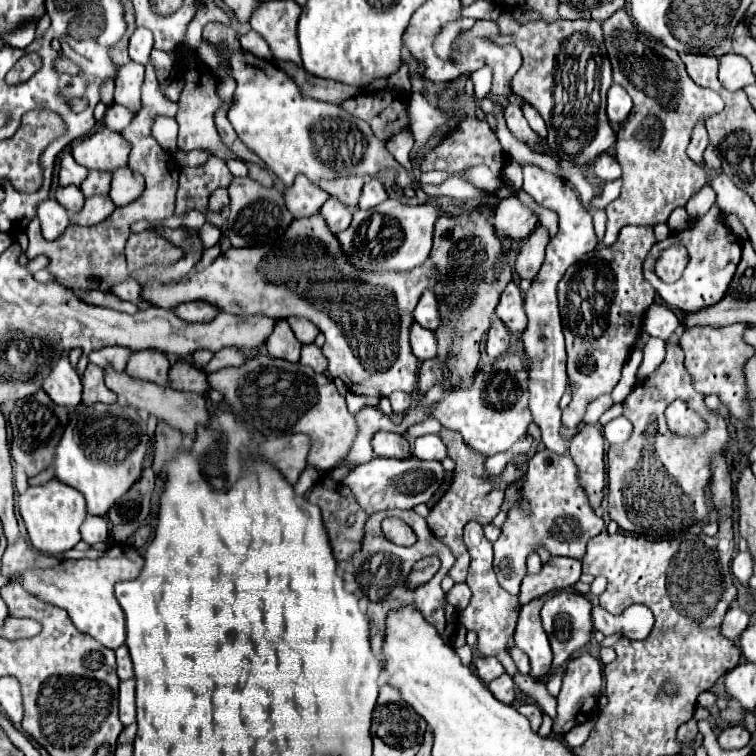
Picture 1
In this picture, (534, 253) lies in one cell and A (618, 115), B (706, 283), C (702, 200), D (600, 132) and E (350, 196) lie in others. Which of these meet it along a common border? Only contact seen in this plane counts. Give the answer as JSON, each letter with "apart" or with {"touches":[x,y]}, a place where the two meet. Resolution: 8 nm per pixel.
{"A":"apart","B":"apart","C":"apart","D":"apart","E":"apart"}

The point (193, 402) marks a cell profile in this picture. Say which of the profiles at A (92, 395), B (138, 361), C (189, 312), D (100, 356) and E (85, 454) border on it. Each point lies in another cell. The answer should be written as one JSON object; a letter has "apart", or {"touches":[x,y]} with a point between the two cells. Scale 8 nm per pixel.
{"A":{"touches":[107,386]},"B":{"touches":[143,379]},"C":"apart","D":{"touches":[113,367]},"E":{"touches":[132,406]}}

